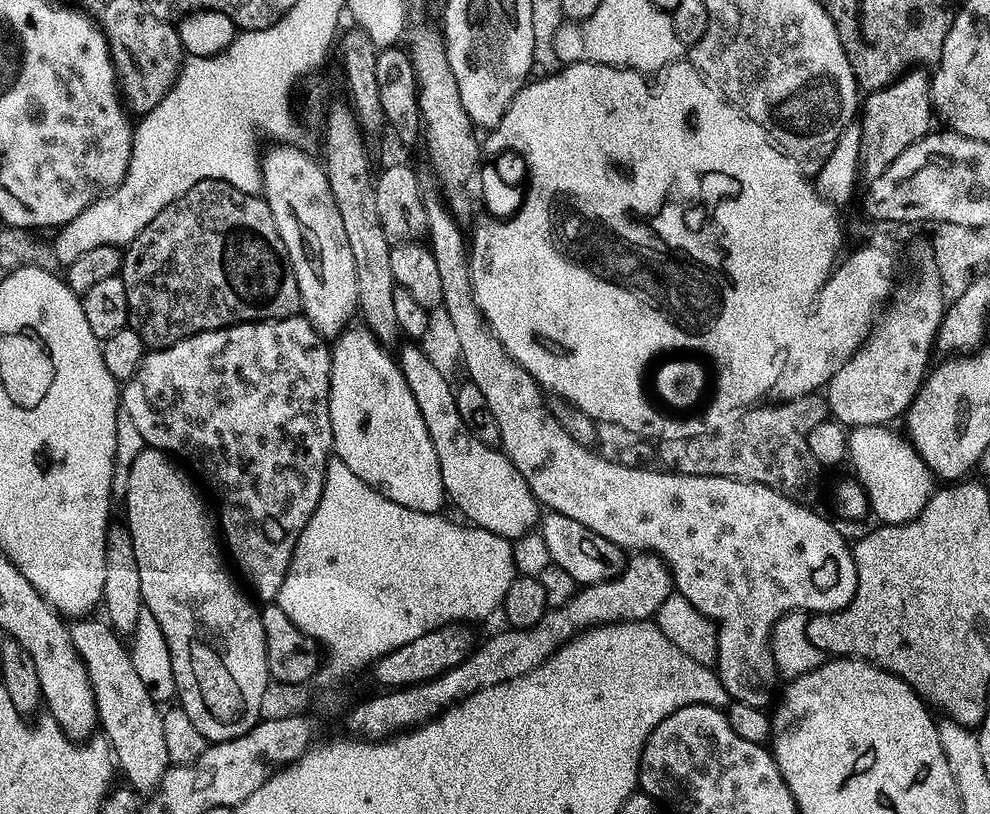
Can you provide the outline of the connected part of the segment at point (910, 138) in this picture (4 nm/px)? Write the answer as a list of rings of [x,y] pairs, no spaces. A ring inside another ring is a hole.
[[[909,70],[904,73],[904,75],[898,77],[897,80],[891,81],[889,83],[888,87],[881,88],[878,92],[868,92],[867,95],[865,95],[865,100],[863,97],[862,100],[862,116],[864,112],[864,120],[861,119],[859,121],[860,125],[860,163],[862,165],[862,172],[863,175],[868,175],[868,178],[875,178],[877,176],[881,176],[883,172],[888,169],[890,166],[890,162],[894,162],[894,158],[898,158],[898,154],[902,154],[902,150],[906,150],[906,146],[910,146],[914,141],[922,139],[923,136],[928,135],[930,131],[930,125],[928,123],[931,122],[932,116],[934,120],[934,104],[933,101],[930,99],[928,101],[928,76],[926,73],[927,71],[924,70]]]

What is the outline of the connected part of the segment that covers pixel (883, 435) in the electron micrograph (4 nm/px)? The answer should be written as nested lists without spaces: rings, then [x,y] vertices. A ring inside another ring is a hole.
[[[879,424],[851,429],[848,438],[848,456],[850,457],[850,464],[852,460],[853,466],[856,467],[855,479],[860,481],[864,493],[868,495],[868,506],[871,515],[873,517],[876,515],[880,519],[877,521],[884,524],[909,524],[924,509],[928,501],[924,496],[926,494],[926,478],[920,478],[922,465],[925,462],[920,457],[919,452],[911,445],[908,445],[902,436],[901,438],[895,436],[890,429],[891,427]]]

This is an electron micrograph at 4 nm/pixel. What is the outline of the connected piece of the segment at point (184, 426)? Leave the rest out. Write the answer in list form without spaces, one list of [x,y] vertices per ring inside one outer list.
[[[300,314],[288,316],[284,320],[261,320],[259,324],[231,324],[229,328],[199,332],[169,348],[149,351],[138,366],[134,378],[127,381],[122,388],[122,410],[130,414],[134,426],[138,426],[138,434],[142,434],[145,445],[159,448],[161,452],[167,452],[181,461],[184,459],[208,483],[209,490],[216,495],[216,500],[220,503],[218,528],[222,533],[223,543],[230,553],[231,563],[233,565],[236,563],[240,567],[239,575],[241,577],[244,575],[248,579],[247,587],[253,593],[256,591],[264,602],[275,601],[277,594],[280,593],[300,532],[306,526],[310,514],[314,514],[320,501],[324,489],[324,469],[327,468],[330,453],[333,451],[332,423],[328,405],[332,381],[332,354],[329,345],[324,344],[327,344],[325,337],[318,335],[312,329],[312,324]]]

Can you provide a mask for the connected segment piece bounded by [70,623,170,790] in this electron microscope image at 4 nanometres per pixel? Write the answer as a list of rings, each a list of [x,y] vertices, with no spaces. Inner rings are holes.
[[[101,624],[82,625],[80,633],[77,636],[75,633],[70,643],[80,656],[92,683],[96,695],[98,724],[99,727],[104,727],[104,732],[112,743],[111,755],[114,760],[116,755],[116,760],[120,763],[125,778],[133,784],[133,789],[152,790],[164,775],[164,769],[170,764],[166,742],[162,738],[162,712],[152,700],[142,679],[138,678],[129,656],[129,649],[120,645],[121,637],[116,634],[108,636],[109,629]]]

